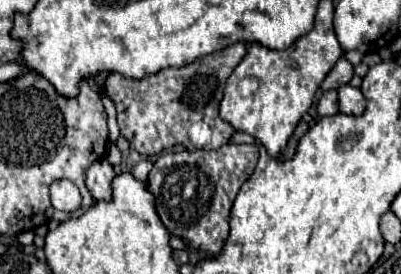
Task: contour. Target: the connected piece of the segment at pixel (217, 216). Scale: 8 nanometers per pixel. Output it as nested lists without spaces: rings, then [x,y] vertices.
[[[225,144],[217,150],[183,150],[183,152],[167,152],[157,158],[153,164],[153,170],[147,178],[147,188],[155,198],[155,210],[167,228],[171,236],[181,238],[187,246],[217,254],[223,248],[223,242],[229,234],[229,210],[233,206],[233,200],[241,188],[241,184],[253,174],[259,160],[259,148],[257,144]]]

